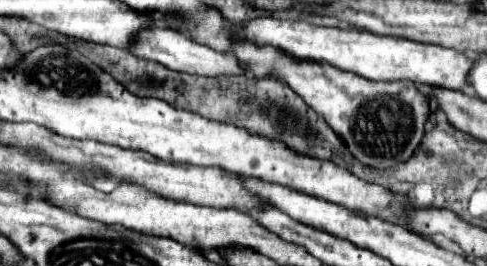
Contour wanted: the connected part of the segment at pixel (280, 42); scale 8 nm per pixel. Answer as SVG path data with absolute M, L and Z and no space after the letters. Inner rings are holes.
M261 17L235 29L239 39L251 39L259 45L273 45L287 55L309 61L325 61L341 71L351 71L371 81L413 81L419 85L433 85L461 91L471 61L465 53L445 49L441 45L419 43L403 37L383 37L369 31L345 31L337 27L313 27L305 21L289 21L279 17Z

